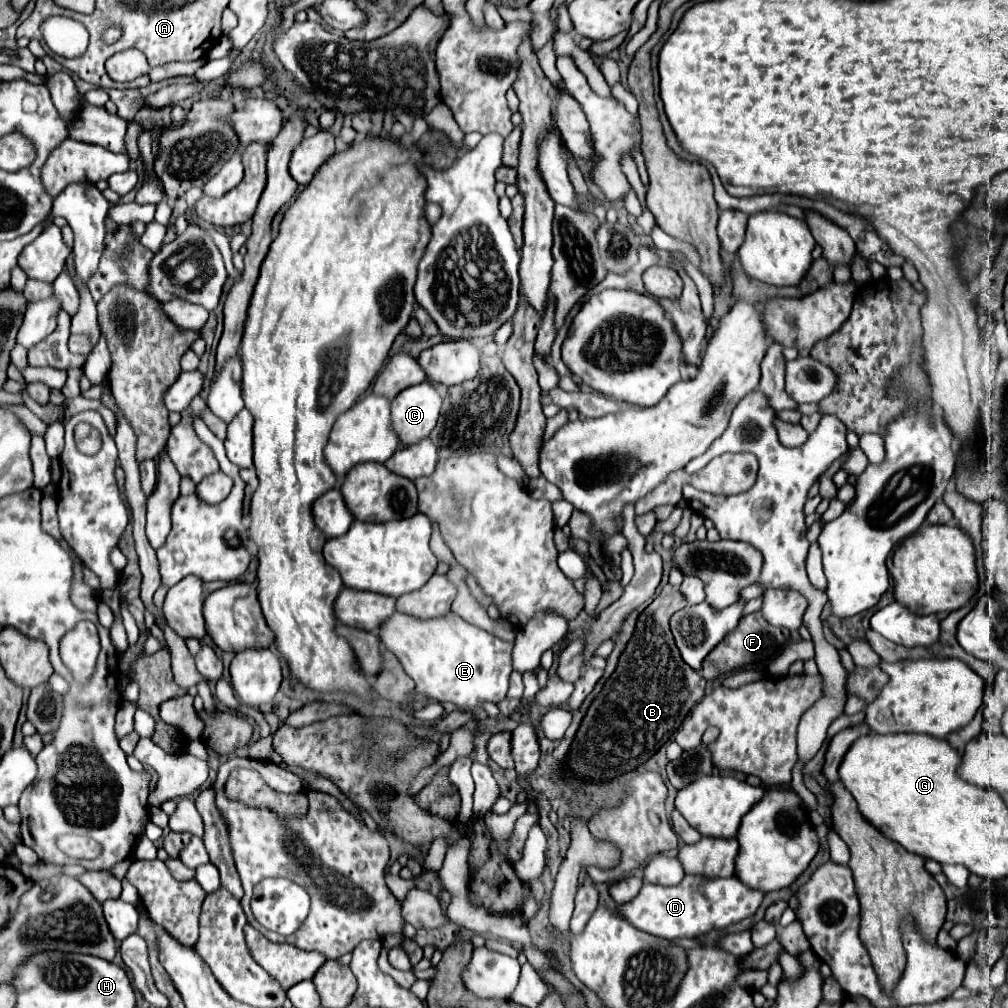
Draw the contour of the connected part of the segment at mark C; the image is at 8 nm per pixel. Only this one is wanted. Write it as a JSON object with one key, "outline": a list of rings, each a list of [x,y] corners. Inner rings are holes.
{"outline":[[[421,382],[399,392],[391,402],[391,426],[403,446],[417,444],[435,428],[441,396],[431,382]]]}

